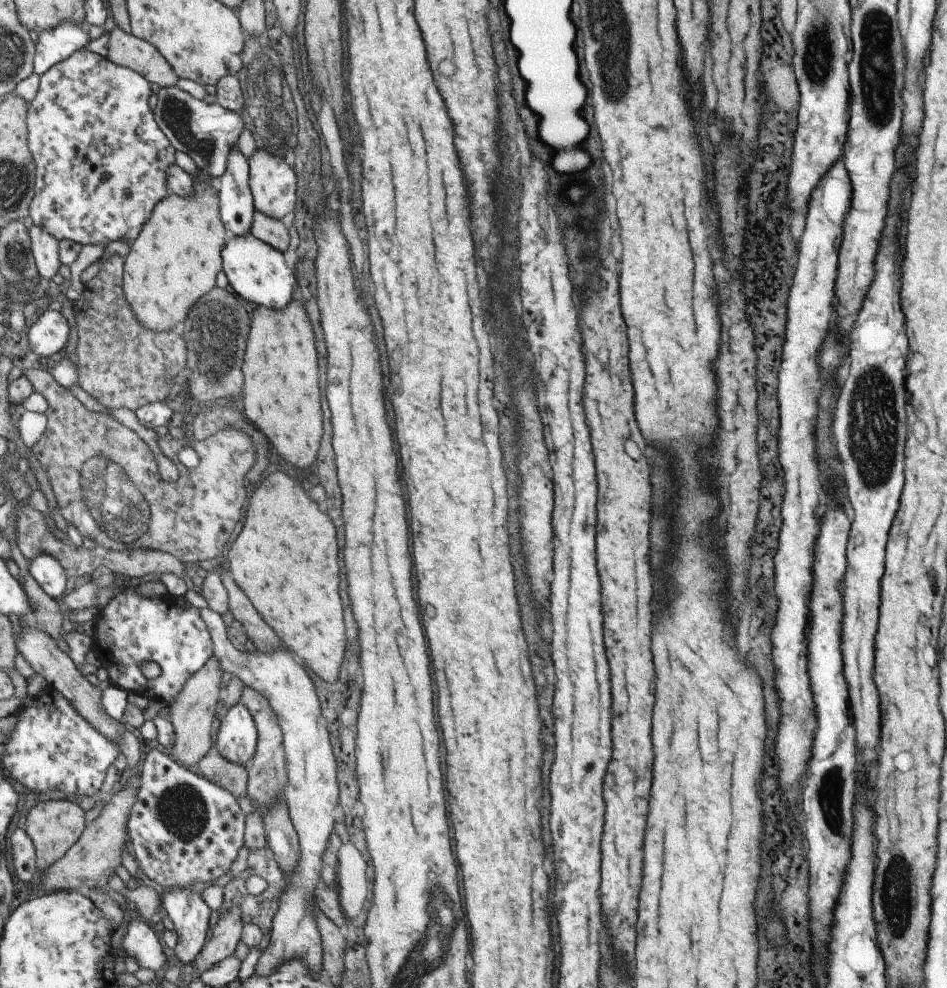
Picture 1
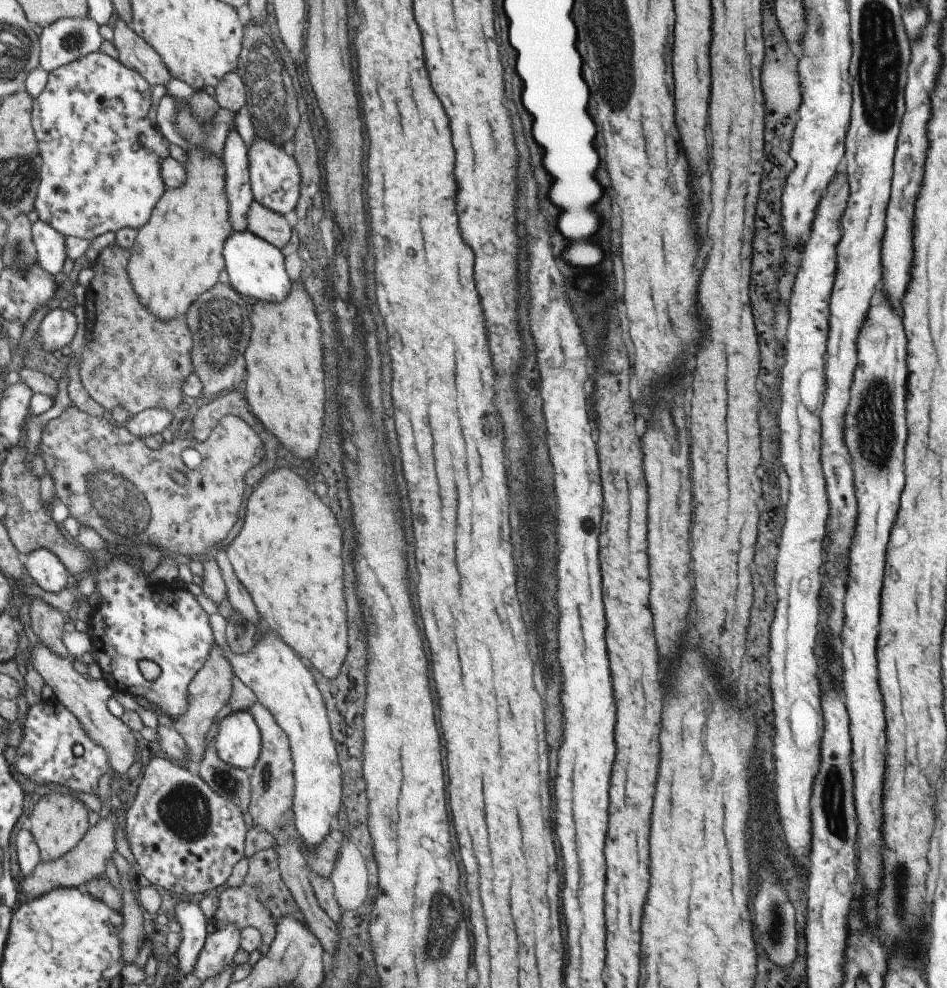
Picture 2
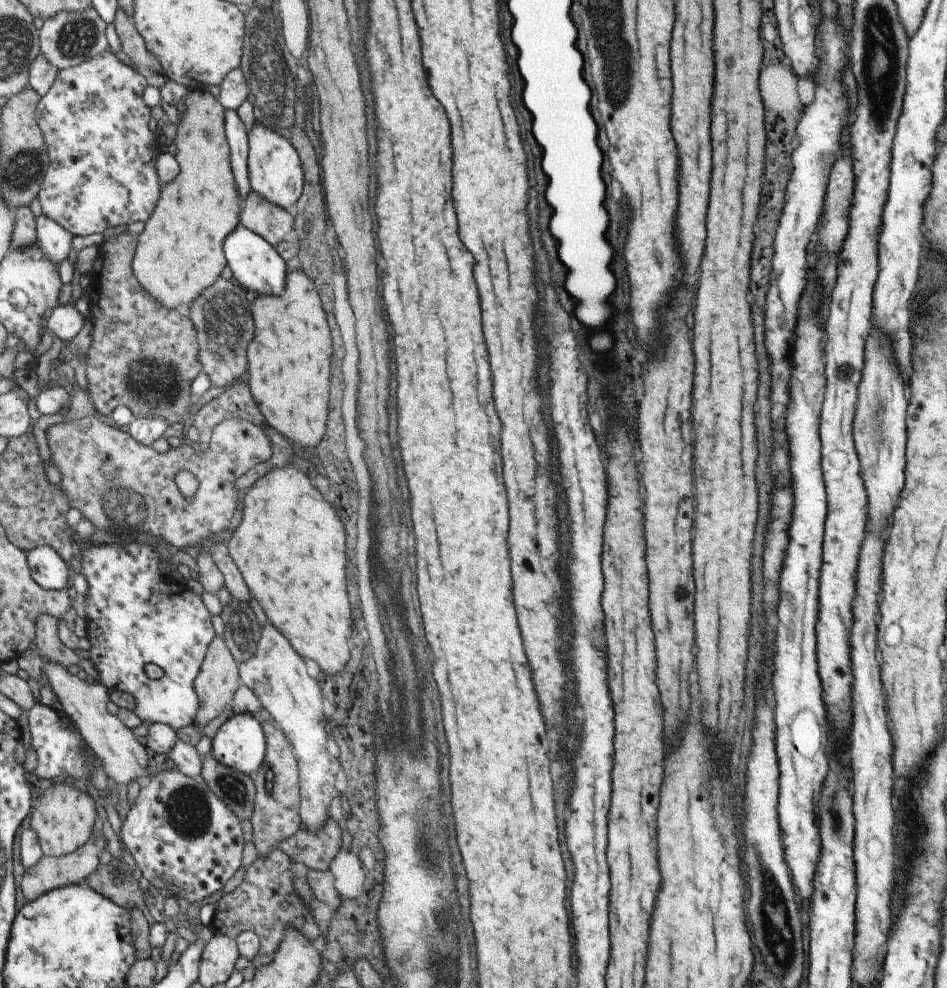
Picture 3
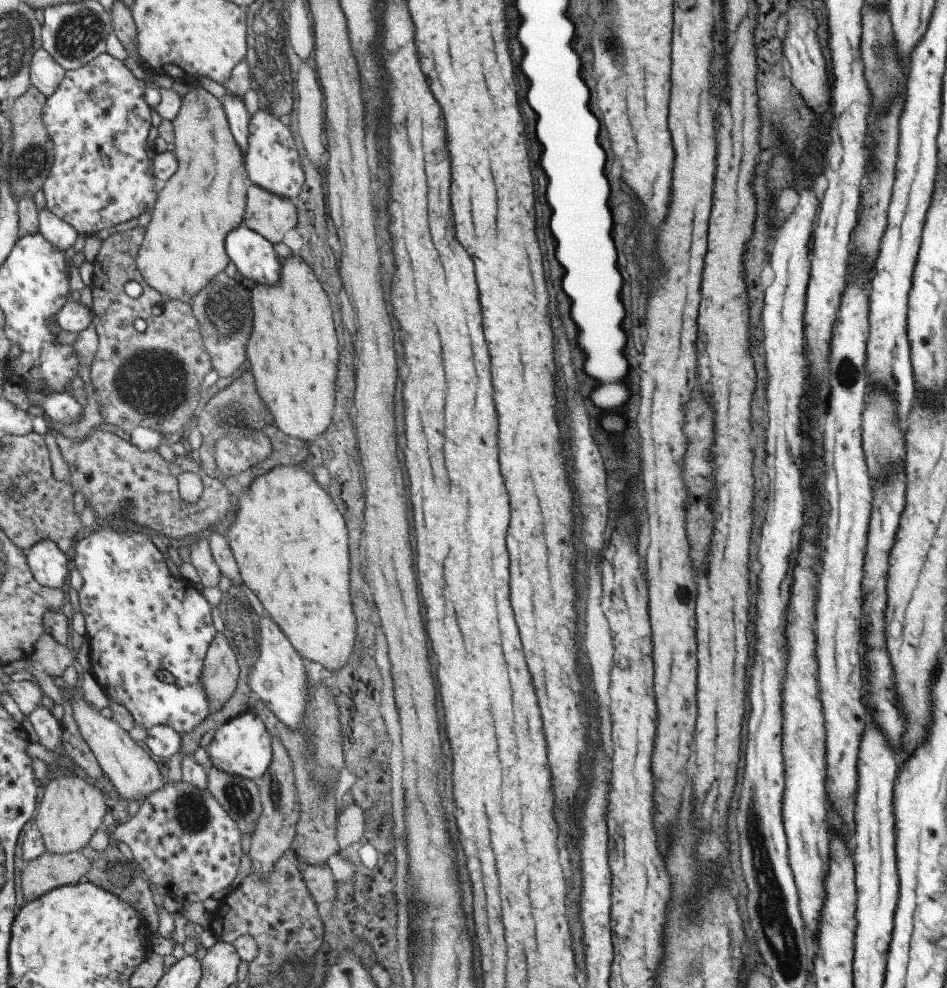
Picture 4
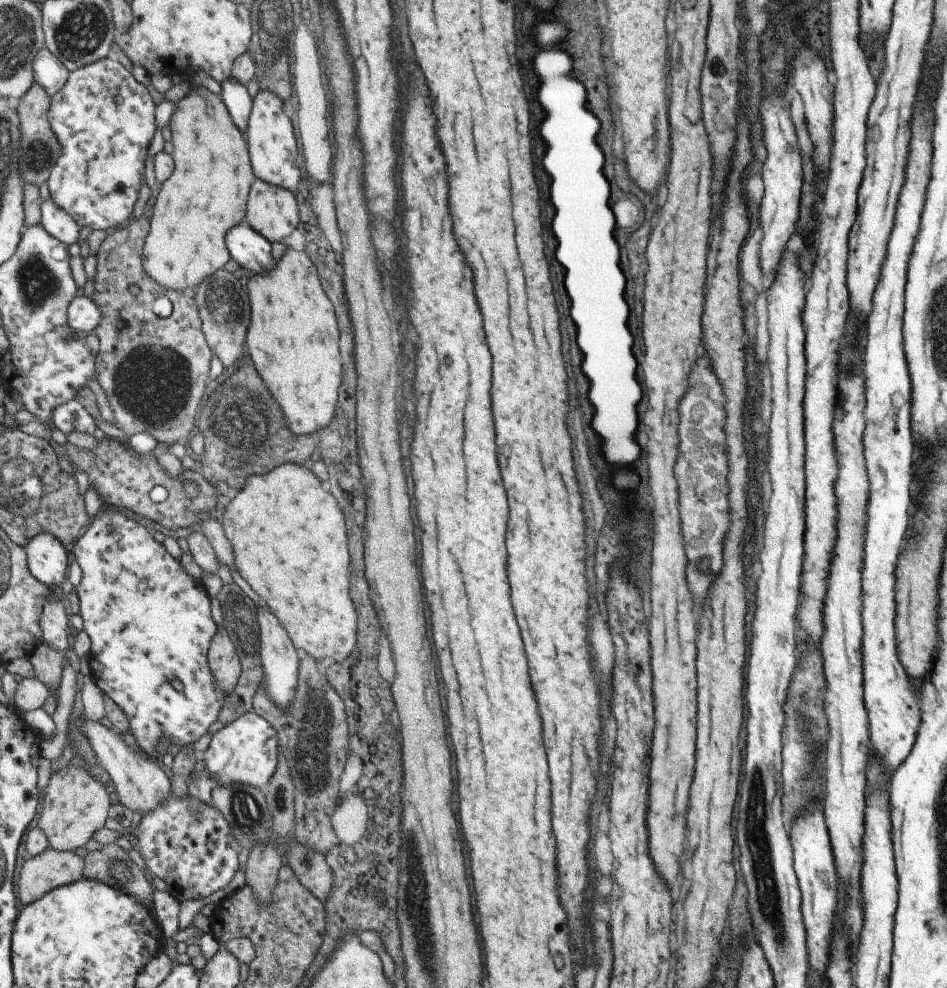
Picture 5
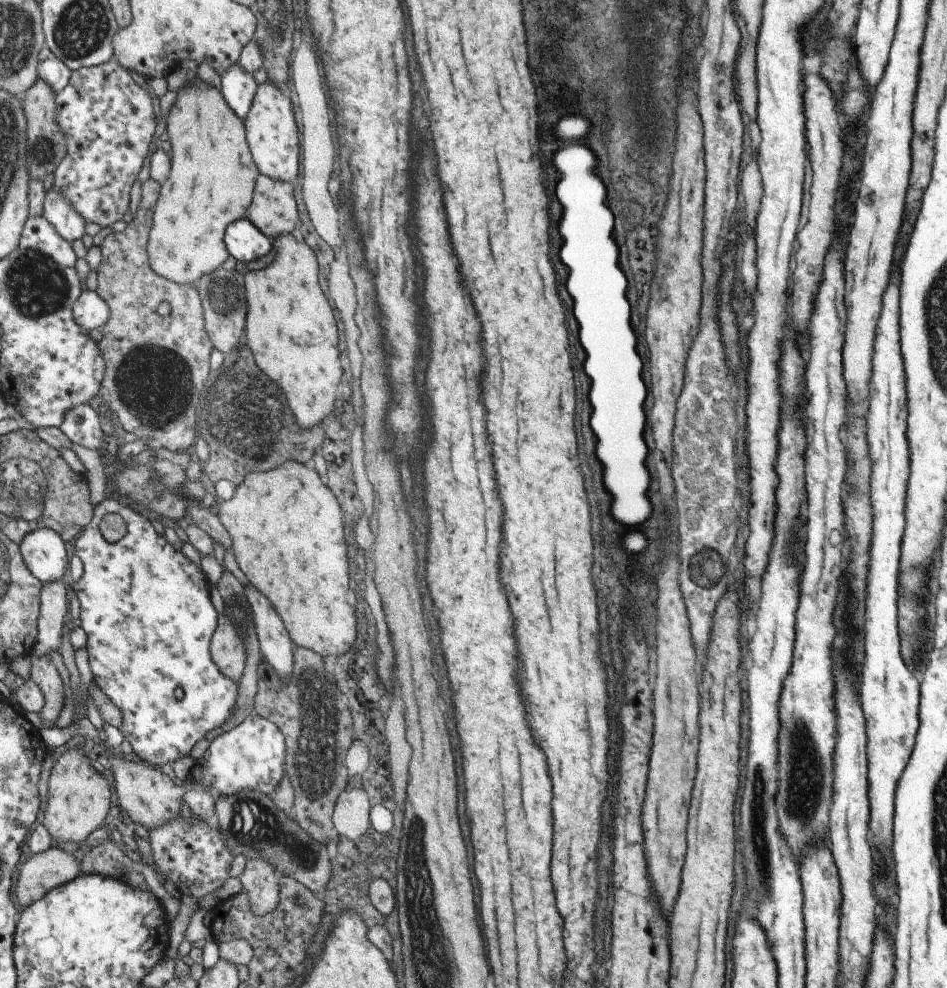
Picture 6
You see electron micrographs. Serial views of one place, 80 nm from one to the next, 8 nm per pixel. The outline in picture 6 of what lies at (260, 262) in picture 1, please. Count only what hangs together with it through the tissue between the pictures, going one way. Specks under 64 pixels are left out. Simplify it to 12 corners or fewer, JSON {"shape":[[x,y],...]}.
{"shape":[[247,217],[224,230],[224,245],[241,262],[265,256],[272,239]]}

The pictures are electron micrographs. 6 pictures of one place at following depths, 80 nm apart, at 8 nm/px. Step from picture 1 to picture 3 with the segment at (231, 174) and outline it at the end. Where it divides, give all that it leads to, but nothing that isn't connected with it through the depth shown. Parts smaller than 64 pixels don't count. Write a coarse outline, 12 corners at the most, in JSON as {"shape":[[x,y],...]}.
{"shape":[[235,109],[224,117],[232,175],[241,200],[251,192],[248,140]]}

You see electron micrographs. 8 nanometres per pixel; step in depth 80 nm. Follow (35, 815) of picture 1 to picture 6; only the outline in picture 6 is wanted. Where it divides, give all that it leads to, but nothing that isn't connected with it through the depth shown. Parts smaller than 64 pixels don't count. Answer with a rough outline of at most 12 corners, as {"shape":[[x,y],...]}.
{"shape":[[82,749],[55,761],[43,824],[83,844],[106,826],[115,791]]}

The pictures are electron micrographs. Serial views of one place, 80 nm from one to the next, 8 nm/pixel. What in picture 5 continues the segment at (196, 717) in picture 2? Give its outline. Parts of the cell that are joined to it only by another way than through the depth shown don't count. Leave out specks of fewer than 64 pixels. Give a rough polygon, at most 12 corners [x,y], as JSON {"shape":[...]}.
{"shape":[[223,625],[208,659],[222,691],[239,678],[239,660]]}

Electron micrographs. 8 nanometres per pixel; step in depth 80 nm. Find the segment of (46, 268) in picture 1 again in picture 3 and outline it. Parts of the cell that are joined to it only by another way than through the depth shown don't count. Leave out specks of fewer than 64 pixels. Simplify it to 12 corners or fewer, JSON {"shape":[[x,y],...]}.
{"shape":[[45,214],[37,222],[39,246],[59,265],[74,234]]}

